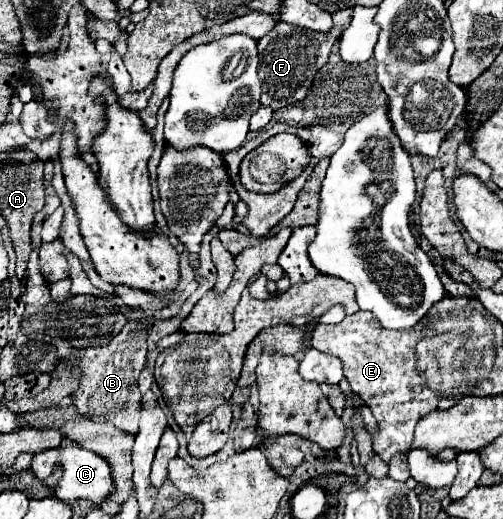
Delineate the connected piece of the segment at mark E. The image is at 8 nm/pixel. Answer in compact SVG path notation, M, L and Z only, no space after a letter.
M367 311L345 315L337 325L317 325L311 337L311 347L343 361L343 371L353 393L357 393L375 415L379 431L373 435L373 451L379 453L385 463L393 455L411 449L415 423L419 417L435 411L439 401L439 393L431 393L431 389L419 381L419 373L415 373L415 337L419 337L419 325L409 331L389 331Z

